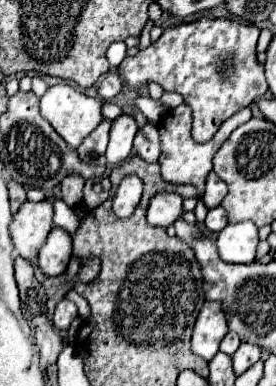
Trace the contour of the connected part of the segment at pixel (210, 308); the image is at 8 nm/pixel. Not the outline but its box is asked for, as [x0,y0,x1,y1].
[192,302,228,360]

